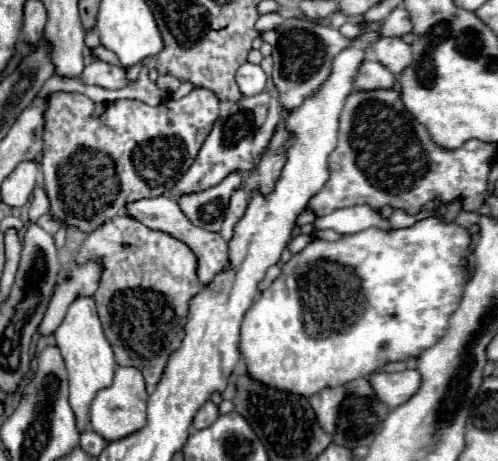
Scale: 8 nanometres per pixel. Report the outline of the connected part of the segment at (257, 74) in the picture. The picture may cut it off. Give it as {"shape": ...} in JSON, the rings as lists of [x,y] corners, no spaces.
{"shape":[[[245,63],[237,69],[237,85],[245,97],[261,93],[265,89],[265,83],[267,83],[267,77],[265,77],[261,65]]]}

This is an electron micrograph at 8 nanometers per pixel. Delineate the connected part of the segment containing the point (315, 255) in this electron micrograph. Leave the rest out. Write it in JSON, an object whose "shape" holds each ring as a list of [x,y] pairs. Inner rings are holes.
{"shape":[[[429,217],[423,219],[419,223],[415,223],[413,227],[407,229],[397,229],[397,231],[383,231],[377,227],[353,233],[353,235],[343,235],[339,241],[323,241],[323,239],[315,239],[311,241],[301,253],[293,255],[283,267],[281,267],[281,275],[271,283],[269,289],[265,289],[259,299],[253,301],[253,305],[249,307],[249,311],[243,317],[241,323],[241,339],[239,339],[239,351],[241,357],[245,359],[247,365],[247,375],[257,381],[263,383],[271,389],[279,389],[285,393],[293,393],[293,395],[301,395],[301,397],[313,397],[313,393],[319,393],[321,389],[331,389],[331,387],[341,387],[349,381],[355,381],[357,377],[369,377],[373,371],[385,367],[385,363],[389,361],[407,361],[409,357],[417,357],[421,351],[433,347],[447,331],[447,323],[449,317],[453,315],[453,311],[457,309],[459,301],[461,301],[461,293],[465,287],[465,273],[463,273],[463,265],[467,259],[467,245],[471,243],[471,235],[467,233],[467,229],[451,223],[443,223],[437,217]]]}

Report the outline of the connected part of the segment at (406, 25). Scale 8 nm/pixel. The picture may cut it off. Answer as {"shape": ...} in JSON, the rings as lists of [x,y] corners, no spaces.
{"shape":[[[395,7],[377,27],[381,37],[403,37],[405,33],[411,33],[411,19],[409,11],[405,7]]]}

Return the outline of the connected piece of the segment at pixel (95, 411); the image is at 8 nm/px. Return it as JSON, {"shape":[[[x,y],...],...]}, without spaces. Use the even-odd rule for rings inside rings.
{"shape":[[[117,367],[111,387],[101,389],[91,403],[91,427],[95,433],[101,433],[105,439],[121,439],[129,433],[135,433],[145,425],[147,415],[147,387],[143,373],[137,367]]]}

